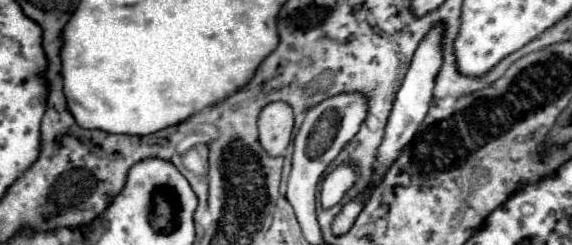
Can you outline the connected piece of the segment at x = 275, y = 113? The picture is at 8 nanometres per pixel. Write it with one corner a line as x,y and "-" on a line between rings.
282,101
266,105
258,117
258,135
264,151
272,157
280,157
290,143
292,127
294,115
290,105

